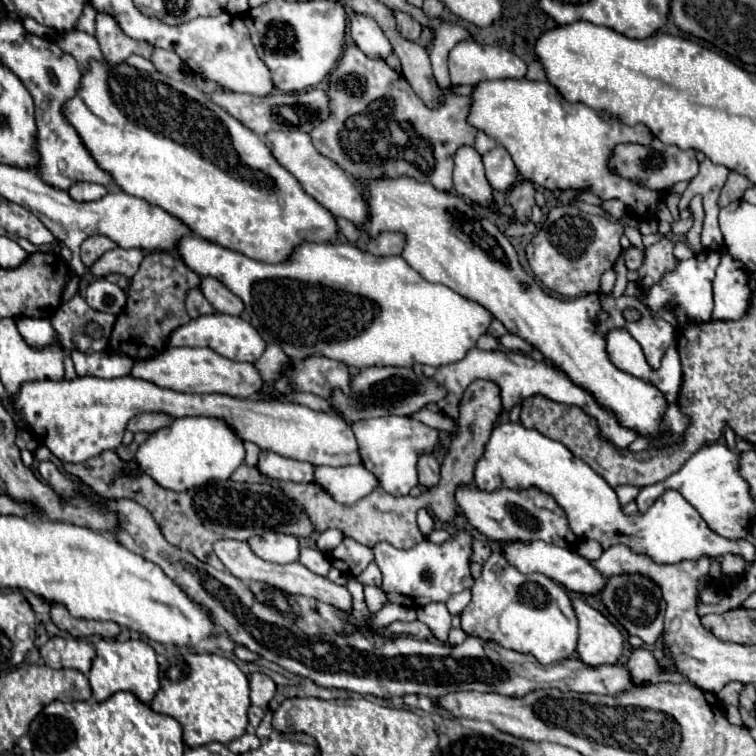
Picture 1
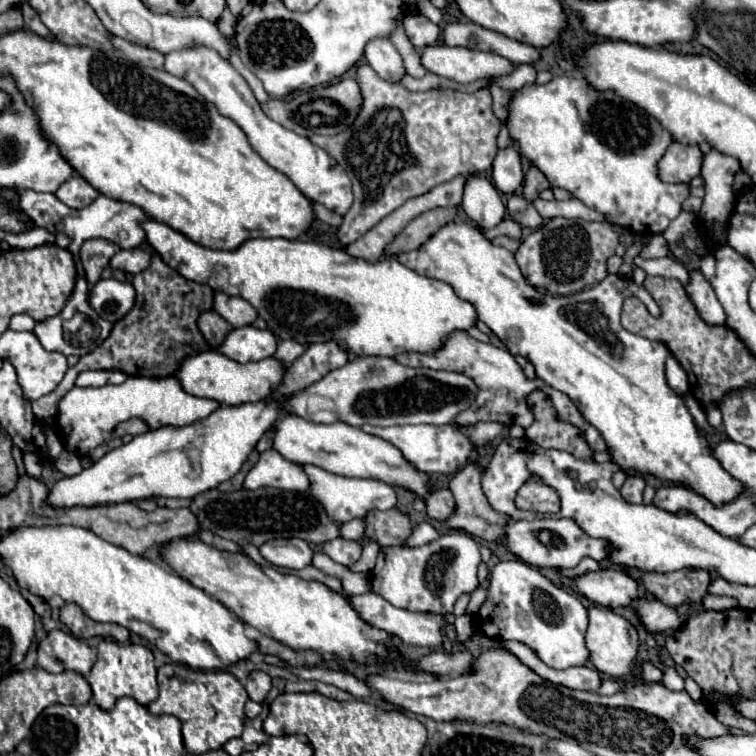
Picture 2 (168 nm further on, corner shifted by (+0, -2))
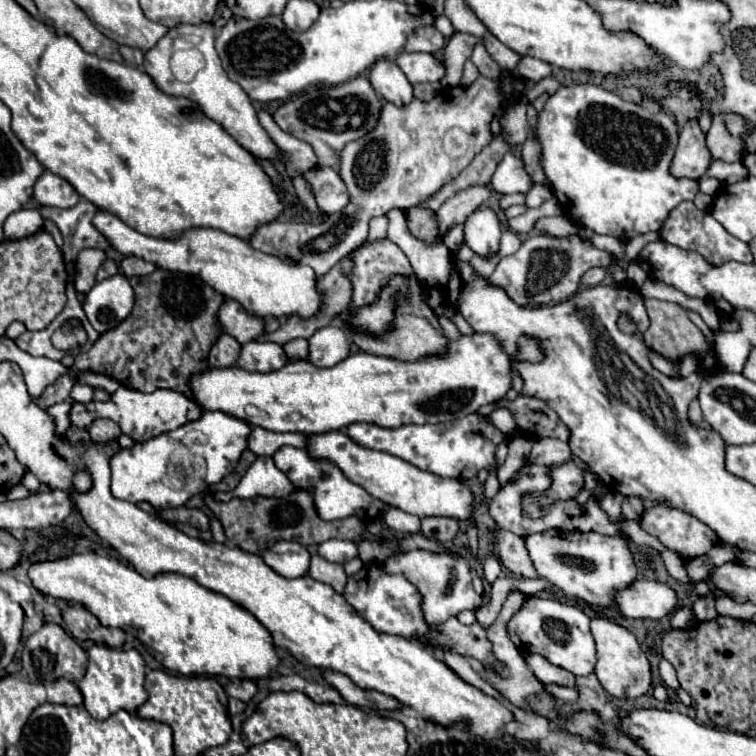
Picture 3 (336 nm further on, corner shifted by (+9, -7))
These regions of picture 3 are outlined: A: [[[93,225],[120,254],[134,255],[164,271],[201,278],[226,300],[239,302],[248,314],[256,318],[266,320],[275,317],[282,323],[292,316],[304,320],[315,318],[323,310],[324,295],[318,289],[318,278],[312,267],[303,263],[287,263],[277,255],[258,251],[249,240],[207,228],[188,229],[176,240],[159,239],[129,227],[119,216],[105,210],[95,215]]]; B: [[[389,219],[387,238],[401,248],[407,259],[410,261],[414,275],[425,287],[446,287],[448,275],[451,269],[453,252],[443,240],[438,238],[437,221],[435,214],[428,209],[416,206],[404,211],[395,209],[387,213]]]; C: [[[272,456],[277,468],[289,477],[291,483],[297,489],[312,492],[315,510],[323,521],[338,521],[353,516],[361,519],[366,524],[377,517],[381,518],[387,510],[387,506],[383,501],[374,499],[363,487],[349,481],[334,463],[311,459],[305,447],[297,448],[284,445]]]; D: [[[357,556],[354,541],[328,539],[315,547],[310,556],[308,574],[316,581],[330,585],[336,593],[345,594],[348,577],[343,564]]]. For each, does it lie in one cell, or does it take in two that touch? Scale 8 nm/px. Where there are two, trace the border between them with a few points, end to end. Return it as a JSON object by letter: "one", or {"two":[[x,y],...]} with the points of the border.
{"A":"one","B":{"two":[[405,211],[406,224],[412,234],[425,241],[432,241],[437,238]]},"C":"one","D":{"two":[[314,553],[330,562],[337,562],[342,565]]}}

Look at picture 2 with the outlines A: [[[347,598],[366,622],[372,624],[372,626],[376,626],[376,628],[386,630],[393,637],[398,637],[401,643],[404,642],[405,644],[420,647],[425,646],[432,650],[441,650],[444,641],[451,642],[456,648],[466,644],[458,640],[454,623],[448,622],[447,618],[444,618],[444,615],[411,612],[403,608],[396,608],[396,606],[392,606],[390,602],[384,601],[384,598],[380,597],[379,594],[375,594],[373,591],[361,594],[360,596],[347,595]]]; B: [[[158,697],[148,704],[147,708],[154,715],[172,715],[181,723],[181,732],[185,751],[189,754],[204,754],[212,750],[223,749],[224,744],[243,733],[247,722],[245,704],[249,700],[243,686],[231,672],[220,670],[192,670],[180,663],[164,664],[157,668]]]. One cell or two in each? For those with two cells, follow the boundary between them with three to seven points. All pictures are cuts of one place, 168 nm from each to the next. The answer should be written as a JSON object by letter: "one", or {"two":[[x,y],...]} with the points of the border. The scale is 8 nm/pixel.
{"A":"one","B":"one"}

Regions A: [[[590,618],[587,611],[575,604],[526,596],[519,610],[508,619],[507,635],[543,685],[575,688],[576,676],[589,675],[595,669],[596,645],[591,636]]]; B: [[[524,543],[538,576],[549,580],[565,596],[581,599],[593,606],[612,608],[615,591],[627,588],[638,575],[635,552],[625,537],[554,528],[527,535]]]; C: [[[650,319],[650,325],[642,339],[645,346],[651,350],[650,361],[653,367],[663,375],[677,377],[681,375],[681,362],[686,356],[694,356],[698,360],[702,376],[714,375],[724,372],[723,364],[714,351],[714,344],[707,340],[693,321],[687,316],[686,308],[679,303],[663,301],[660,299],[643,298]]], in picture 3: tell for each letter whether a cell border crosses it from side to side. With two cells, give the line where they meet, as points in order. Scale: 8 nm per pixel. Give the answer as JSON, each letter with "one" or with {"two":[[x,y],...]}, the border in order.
{"A":{"two":[[524,654],[527,651],[540,654],[552,664],[569,670],[575,676]]},"B":"one","C":{"two":[[651,351],[654,350],[666,358],[680,363]]}}

